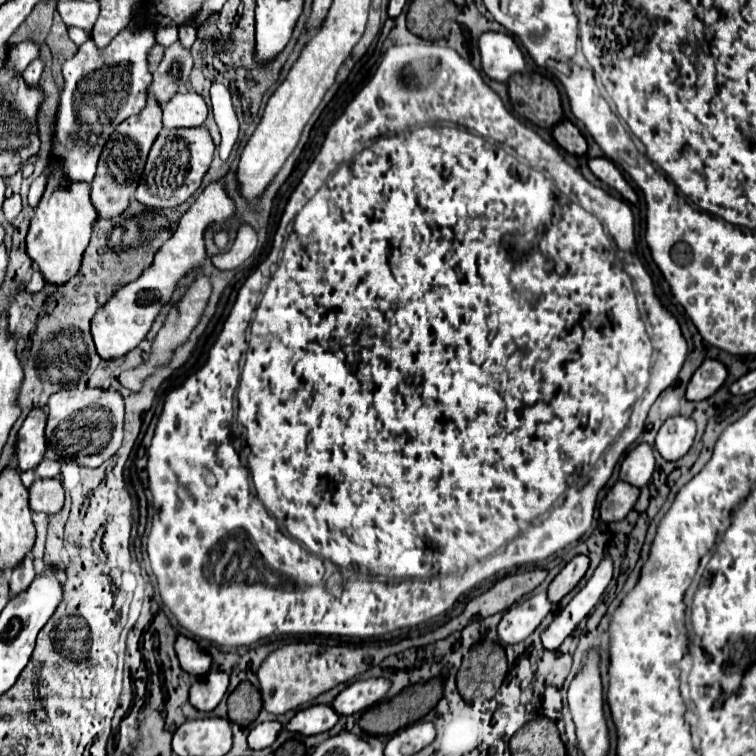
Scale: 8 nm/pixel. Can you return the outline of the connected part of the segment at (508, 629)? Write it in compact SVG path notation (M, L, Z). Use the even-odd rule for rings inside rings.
M546 592L534 594L532 598L514 604L508 612L504 612L498 624L498 640L502 644L518 644L526 640L542 622L542 618L550 612L552 604L548 602Z

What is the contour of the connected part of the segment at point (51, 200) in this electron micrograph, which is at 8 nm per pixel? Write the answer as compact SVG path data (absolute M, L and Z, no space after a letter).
M52 162L52 172L46 182L44 196L36 206L34 218L30 222L30 230L26 236L26 252L34 264L38 264L46 282L64 284L68 282L82 262L82 254L88 246L92 226L96 222L96 210L90 202L90 184L72 182L64 176L60 162Z

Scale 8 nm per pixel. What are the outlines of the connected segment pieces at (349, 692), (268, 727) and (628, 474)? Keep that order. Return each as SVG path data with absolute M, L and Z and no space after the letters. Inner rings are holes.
M388 678L358 680L340 692L336 696L336 700L332 702L332 706L340 716L350 716L350 714L362 712L366 708L372 708L380 700L384 700L390 686L392 686L392 682Z
M278 720L272 722L260 722L258 726L254 726L248 734L248 746L254 750L262 750L268 748L270 744L274 744L274 740L278 738L278 732L282 730L282 724Z
M638 444L632 448L620 464L620 480L632 486L646 486L654 472L654 450L650 444Z

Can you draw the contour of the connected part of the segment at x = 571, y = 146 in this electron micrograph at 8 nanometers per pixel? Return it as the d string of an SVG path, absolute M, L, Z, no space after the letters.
M562 120L562 122L554 128L552 136L554 136L554 140L556 140L566 152L570 152L570 154L574 154L574 156L584 156L584 154L588 152L588 142L586 142L586 138L584 138L582 132L578 130L578 126L572 124L570 120Z

